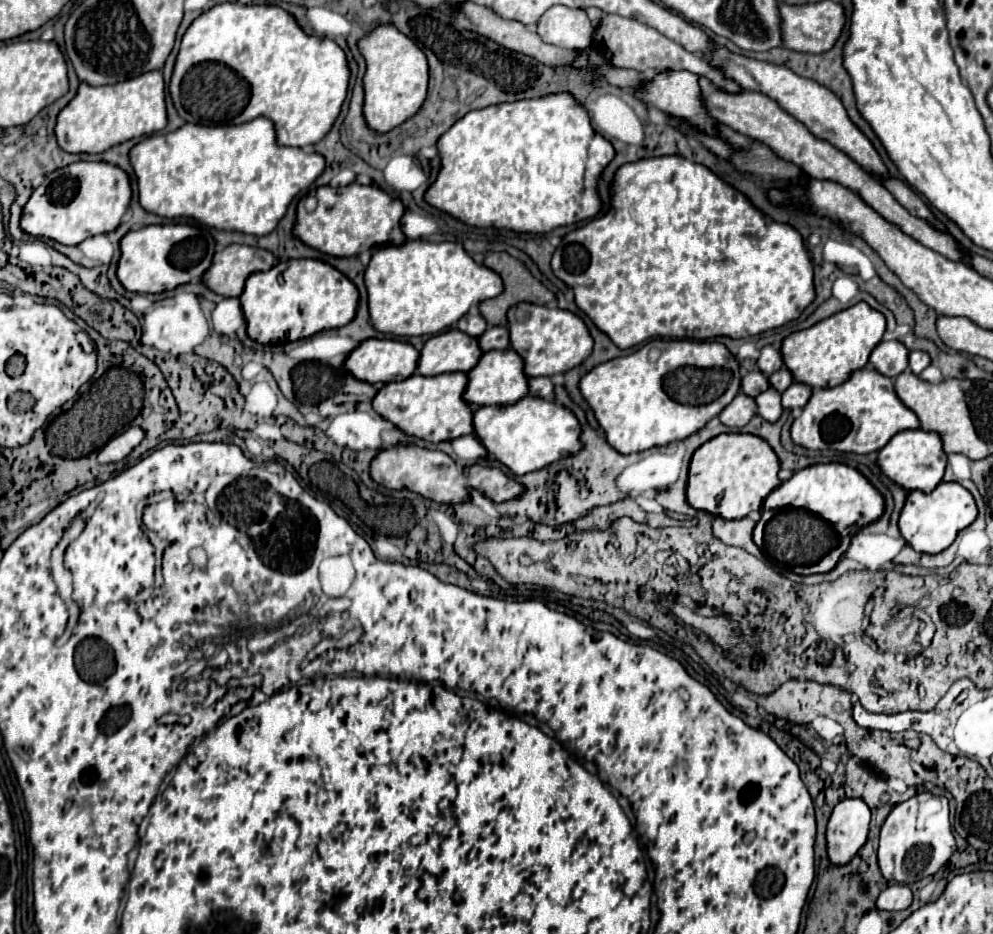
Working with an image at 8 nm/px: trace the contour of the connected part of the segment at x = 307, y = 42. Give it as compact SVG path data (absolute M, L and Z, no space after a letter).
M225 2L195 18L183 34L169 82L169 94L177 114L185 122L219 126L241 124L263 116L275 126L277 144L305 148L319 142L331 130L347 96L347 84L347 58L333 40L307 36L279 6L243 6L237 2Z

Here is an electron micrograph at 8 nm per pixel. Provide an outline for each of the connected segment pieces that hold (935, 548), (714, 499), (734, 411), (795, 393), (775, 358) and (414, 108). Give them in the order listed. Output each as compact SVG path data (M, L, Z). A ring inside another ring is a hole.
M941 482L933 492L909 492L899 514L899 532L905 542L923 554L939 554L951 546L957 532L967 528L977 518L973 496L957 482Z
M719 434L697 448L689 462L687 502L695 510L737 520L749 512L757 512L765 496L781 484L777 472L779 460L763 438L753 434Z
M739 392L719 414L721 424L729 428L743 428L755 416L755 400Z
M795 382L795 384L791 384L791 388L787 388L787 392L781 394L781 404L787 410L791 410L791 408L803 408L807 404L809 396L811 396L811 388L805 386L805 384Z
M765 346L765 348L761 348L759 360L757 360L757 368L759 368L765 376L769 376L771 372L777 372L779 368L783 368L781 352L775 350L773 346Z
M395 24L375 26L369 34L359 38L357 46L367 62L363 76L363 116L373 132L383 134L407 122L423 106L429 88L429 64L423 50L409 36L403 36Z

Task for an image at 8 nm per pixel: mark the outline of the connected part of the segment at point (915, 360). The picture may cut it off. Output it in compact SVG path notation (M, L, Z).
M919 350L909 352L909 368L911 368L913 374L919 374L925 366L929 366L929 356L927 356L927 352L919 352Z

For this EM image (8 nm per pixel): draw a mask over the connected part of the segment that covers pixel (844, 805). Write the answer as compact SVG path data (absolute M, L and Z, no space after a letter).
M859 798L841 800L827 824L827 856L833 866L845 866L867 840L871 812Z

